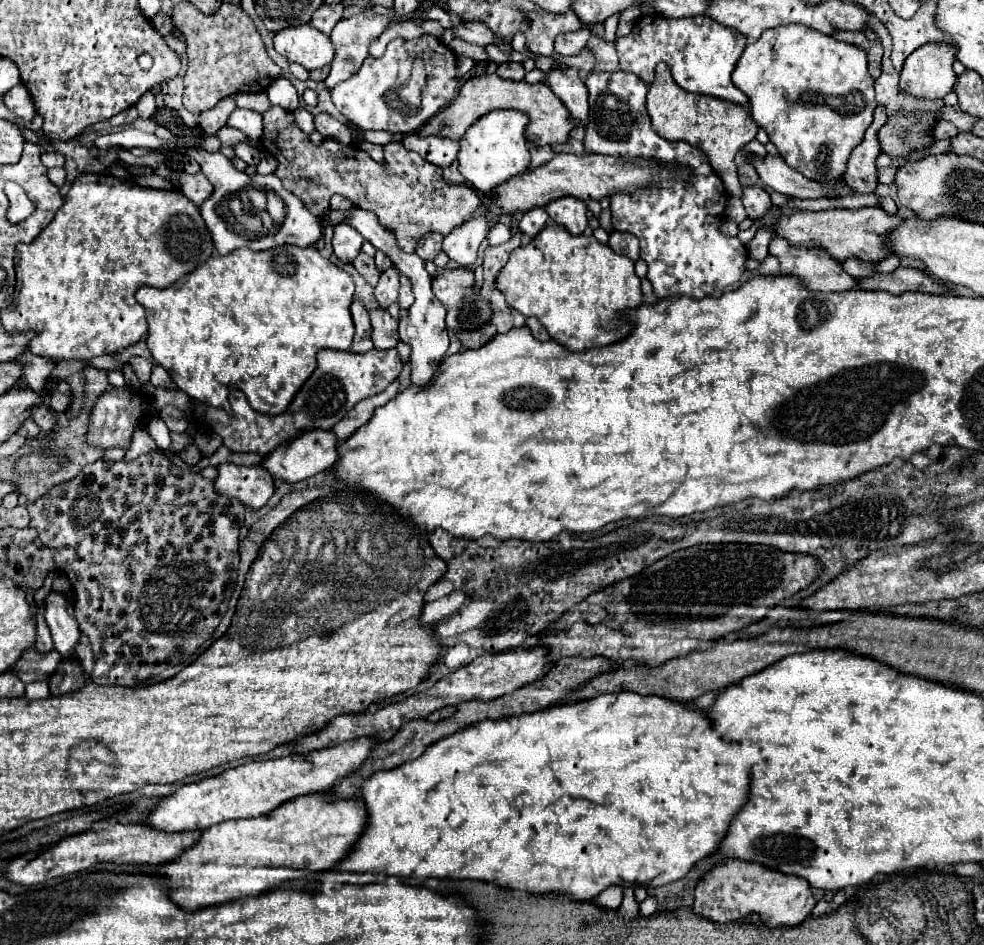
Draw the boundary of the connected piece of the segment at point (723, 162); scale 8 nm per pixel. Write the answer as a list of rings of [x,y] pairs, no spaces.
[[[659,62],[655,68],[655,80],[649,86],[647,110],[651,116],[653,130],[657,134],[661,134],[667,140],[683,140],[695,148],[701,148],[707,154],[713,170],[723,180],[725,190],[733,198],[741,198],[741,184],[737,178],[737,166],[735,166],[733,158],[745,144],[749,144],[755,138],[755,134],[759,130],[759,126],[753,122],[753,118],[745,106],[731,104],[727,100],[719,100],[713,96],[691,94],[691,92],[679,88],[677,82],[673,80],[669,68],[663,62]]]

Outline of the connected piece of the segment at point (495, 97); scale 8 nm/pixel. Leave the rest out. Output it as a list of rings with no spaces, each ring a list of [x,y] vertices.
[[[487,74],[487,76],[469,78],[461,86],[459,96],[447,108],[443,108],[439,114],[435,114],[417,132],[417,136],[423,136],[423,138],[425,136],[443,136],[443,138],[459,140],[459,138],[463,138],[463,134],[467,132],[467,128],[473,122],[477,122],[481,116],[485,116],[493,110],[499,110],[499,108],[513,108],[513,110],[521,110],[521,112],[529,114],[531,122],[525,130],[525,136],[527,136],[529,142],[533,142],[537,146],[565,144],[569,140],[569,132],[575,128],[575,120],[569,114],[567,106],[553,94],[553,90],[545,82],[527,84],[525,80],[513,82],[513,80],[503,80],[497,74]]]

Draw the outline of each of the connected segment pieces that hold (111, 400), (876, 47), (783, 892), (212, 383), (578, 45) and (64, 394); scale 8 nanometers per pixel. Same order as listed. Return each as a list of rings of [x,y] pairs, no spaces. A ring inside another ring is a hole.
[[[115,388],[107,394],[103,394],[93,412],[91,412],[91,420],[89,420],[89,442],[101,446],[101,448],[129,448],[131,444],[131,436],[133,436],[133,428],[145,418],[143,412],[143,404],[147,404],[147,398],[143,394],[133,392],[131,388]]]
[[[865,28],[865,32],[859,32],[859,30],[837,30],[831,36],[835,36],[839,42],[851,42],[851,44],[861,46],[869,56],[869,74],[873,78],[877,78],[881,74],[883,46],[881,46],[879,36],[871,28]]]
[[[727,860],[717,864],[699,880],[695,888],[693,912],[715,924],[727,924],[749,914],[757,914],[761,924],[767,928],[779,928],[801,924],[811,916],[813,906],[815,898],[811,894],[811,886],[801,878],[779,874],[775,870],[767,870],[759,864],[749,864],[743,860]]]
[[[279,246],[279,248],[273,248],[273,250],[267,250],[267,252],[253,252],[249,248],[239,248],[227,256],[219,256],[219,254],[213,254],[203,266],[199,266],[199,270],[193,270],[191,274],[185,274],[183,278],[179,278],[173,286],[169,288],[139,288],[135,298],[139,304],[145,306],[145,312],[147,312],[147,322],[149,322],[149,336],[147,336],[147,346],[155,358],[157,364],[161,364],[173,384],[183,390],[189,398],[193,400],[199,400],[199,402],[205,402],[213,408],[223,408],[227,414],[231,414],[231,406],[229,406],[229,390],[231,388],[237,388],[241,390],[251,408],[255,412],[261,412],[261,414],[283,414],[287,410],[287,406],[291,404],[293,396],[297,394],[297,390],[303,386],[303,382],[313,374],[313,370],[317,368],[317,360],[315,360],[315,354],[323,348],[333,348],[333,350],[349,350],[351,346],[351,340],[353,340],[353,320],[351,320],[351,302],[353,302],[353,292],[355,292],[355,284],[353,284],[353,278],[337,268],[331,260],[323,258],[319,254],[317,248],[297,248],[297,246]]]
[[[589,30],[559,34],[559,38],[555,38],[555,52],[561,56],[575,56],[585,48],[589,36],[591,36]]]
[[[59,380],[57,386],[49,394],[49,406],[55,412],[67,412],[69,404],[71,404],[71,388],[67,386],[65,380]]]

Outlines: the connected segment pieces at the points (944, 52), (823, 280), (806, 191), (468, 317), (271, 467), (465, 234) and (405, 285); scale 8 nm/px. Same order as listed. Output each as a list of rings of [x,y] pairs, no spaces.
[[[927,42],[919,46],[903,64],[901,86],[909,94],[921,98],[943,98],[947,96],[955,82],[957,74],[953,72],[957,48],[943,42]]]
[[[775,240],[769,244],[769,252],[779,258],[781,274],[797,276],[809,290],[821,292],[845,292],[855,290],[859,282],[849,276],[839,262],[835,262],[821,248],[793,246],[787,240]]]
[[[757,156],[751,160],[759,178],[775,192],[791,198],[823,198],[823,184],[811,182],[793,168],[789,168],[779,156]]]
[[[469,268],[445,270],[433,278],[433,294],[447,310],[447,330],[477,330],[491,322],[493,306],[473,292],[475,276]]]
[[[311,430],[311,432],[305,432],[303,436],[295,438],[293,442],[275,448],[261,464],[263,464],[265,470],[269,470],[273,474],[273,478],[295,484],[299,480],[311,478],[311,476],[327,470],[329,466],[333,466],[339,460],[337,446],[339,446],[339,440],[337,440],[335,432],[331,432],[331,430]]]
[[[481,216],[479,222],[467,220],[449,232],[443,240],[443,252],[461,266],[471,266],[477,260],[477,250],[487,234],[488,221]]]
[[[401,276],[401,288],[399,288],[399,306],[409,308],[413,304],[413,292],[411,292],[411,282],[407,276]]]

